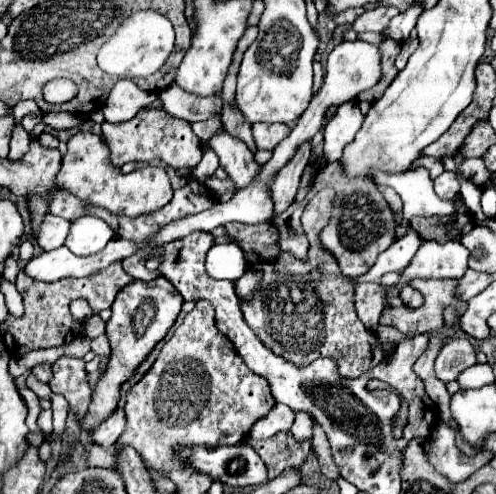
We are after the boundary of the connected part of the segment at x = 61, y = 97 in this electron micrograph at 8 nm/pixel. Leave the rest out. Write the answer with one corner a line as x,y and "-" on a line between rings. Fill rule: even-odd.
55,79
53,83
47,83
43,97
51,103
65,103
75,97
75,83
71,83
69,79

